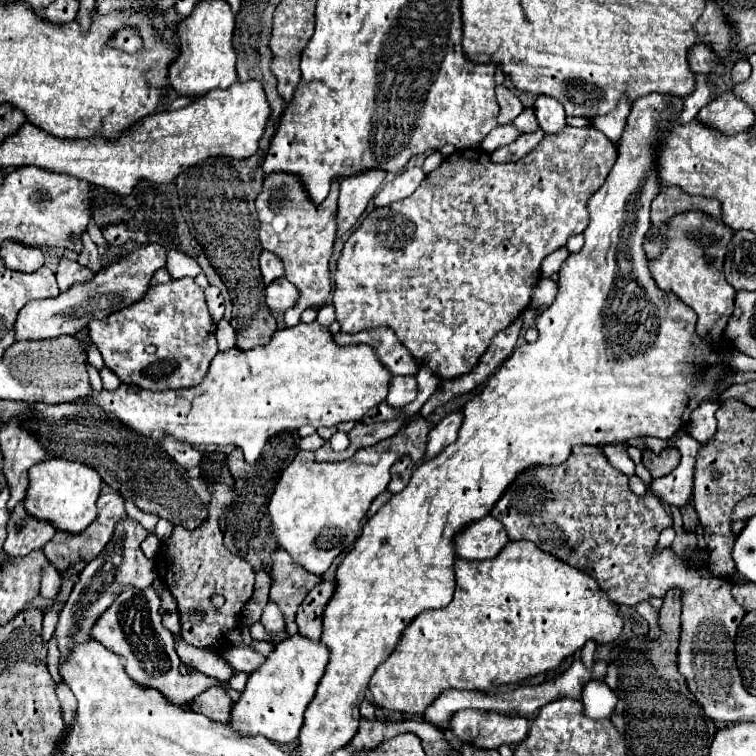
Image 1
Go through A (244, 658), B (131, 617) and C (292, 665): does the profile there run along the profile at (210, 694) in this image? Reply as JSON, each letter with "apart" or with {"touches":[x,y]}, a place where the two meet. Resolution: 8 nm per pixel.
{"A":"apart","B":{"touches":[215,684]},"C":{"touches":[229,711]}}

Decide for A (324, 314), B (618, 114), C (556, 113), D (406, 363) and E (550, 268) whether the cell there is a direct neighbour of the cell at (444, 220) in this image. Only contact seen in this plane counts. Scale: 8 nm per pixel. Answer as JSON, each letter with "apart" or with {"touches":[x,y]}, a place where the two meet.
{"A":{"touches":[334,310]},"B":{"touches":[605,136]},"C":{"touches":[556,132]},"D":{"touches":[393,332]},"E":{"touches":[545,257]}}

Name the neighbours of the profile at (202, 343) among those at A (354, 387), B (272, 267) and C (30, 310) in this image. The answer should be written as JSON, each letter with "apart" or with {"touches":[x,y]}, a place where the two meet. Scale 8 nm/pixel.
{"A":{"touches":[172,388]},"B":"apart","C":{"touches":[120,308]}}

